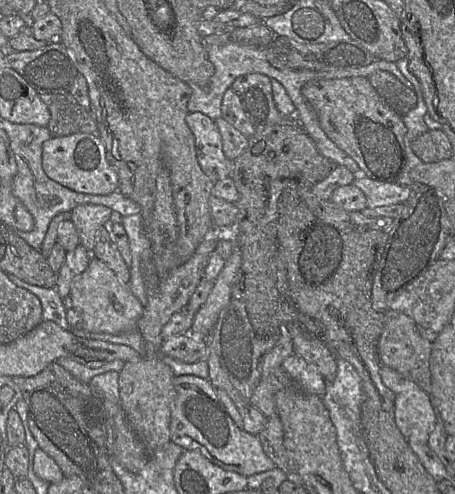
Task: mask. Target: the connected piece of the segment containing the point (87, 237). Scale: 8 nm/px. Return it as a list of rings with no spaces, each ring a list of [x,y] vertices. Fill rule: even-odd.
[[[83,204],[70,212],[70,220],[74,224],[80,245],[92,252],[95,246],[97,231],[109,225],[112,210],[106,206]]]

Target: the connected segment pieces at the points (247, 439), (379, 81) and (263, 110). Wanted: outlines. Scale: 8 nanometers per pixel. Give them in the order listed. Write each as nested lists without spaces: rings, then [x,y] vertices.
[[[193,375],[174,376],[174,399],[171,404],[171,442],[201,455],[222,469],[245,477],[272,470],[274,462],[265,454],[256,435],[238,428],[219,400],[208,379]]]
[[[376,71],[368,77],[371,85],[399,116],[404,117],[417,104],[417,95],[388,71]]]
[[[250,73],[238,77],[232,84],[242,108],[256,131],[295,118],[284,117],[273,100],[271,78],[261,73]]]

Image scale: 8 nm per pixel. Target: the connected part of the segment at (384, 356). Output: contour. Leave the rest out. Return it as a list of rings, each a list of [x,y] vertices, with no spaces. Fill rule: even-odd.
[[[394,310],[383,313],[384,327],[378,341],[378,357],[381,365],[387,366],[417,384],[427,394],[431,392],[429,360],[432,343],[423,338],[415,321]]]

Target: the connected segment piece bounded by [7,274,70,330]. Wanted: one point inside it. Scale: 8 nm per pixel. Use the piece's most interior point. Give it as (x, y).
(54, 308)

